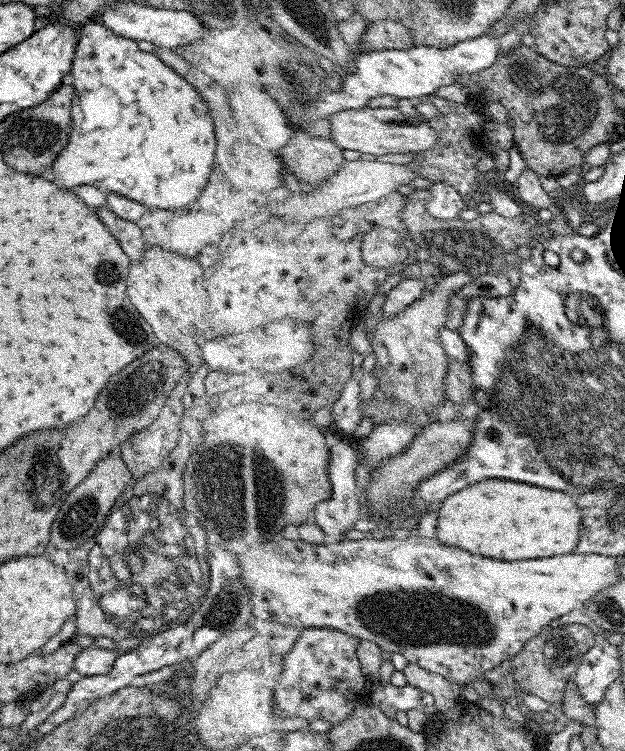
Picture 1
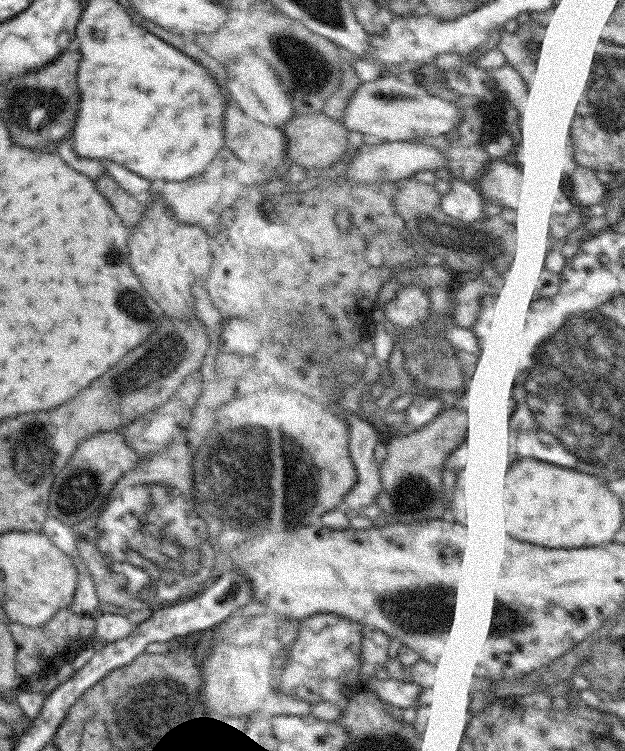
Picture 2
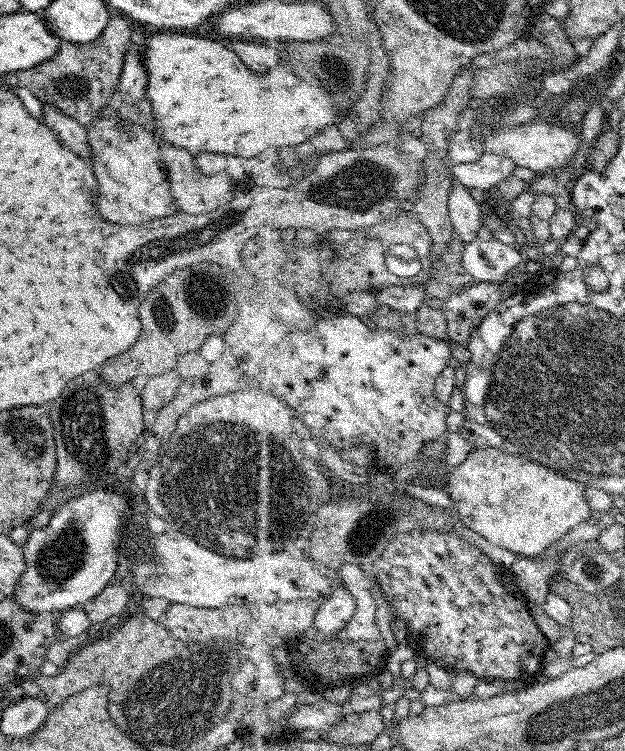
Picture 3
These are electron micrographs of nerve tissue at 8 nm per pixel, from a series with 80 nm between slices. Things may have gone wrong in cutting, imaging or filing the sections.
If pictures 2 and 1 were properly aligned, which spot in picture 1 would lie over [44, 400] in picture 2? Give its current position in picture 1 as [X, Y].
[54, 413]

